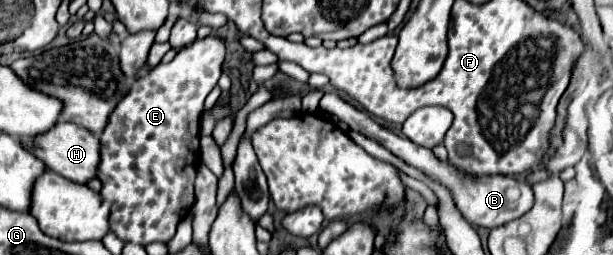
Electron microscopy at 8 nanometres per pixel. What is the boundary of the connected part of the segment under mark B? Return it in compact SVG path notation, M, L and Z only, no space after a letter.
M327 92L323 98L321 98L321 110L323 112L329 112L329 114L335 114L337 118L343 118L343 122L347 122L353 130L365 135L377 141L384 146L387 150L391 150L393 154L397 154L399 158L403 158L407 164L415 166L415 168L421 168L423 172L427 172L431 178L439 180L441 184L445 184L453 194L455 194L455 202L457 202L457 208L461 210L463 218L473 224L473 226L483 226L483 228L497 228L497 226L503 226L505 222L511 222L511 220L517 220L521 218L523 214L527 214L531 208L533 208L533 202L535 202L535 194L533 194L533 186L523 182L523 180L517 180L517 178L481 178L481 180L475 180L475 178L467 178L465 174L459 174L449 162L439 162L433 152L429 148L421 148L417 144L413 144L411 140L403 138L403 136L397 136L393 134L391 130L383 128L381 124L377 124L365 110L359 110L355 108L353 104L345 102L341 96L333 94L333 92Z

